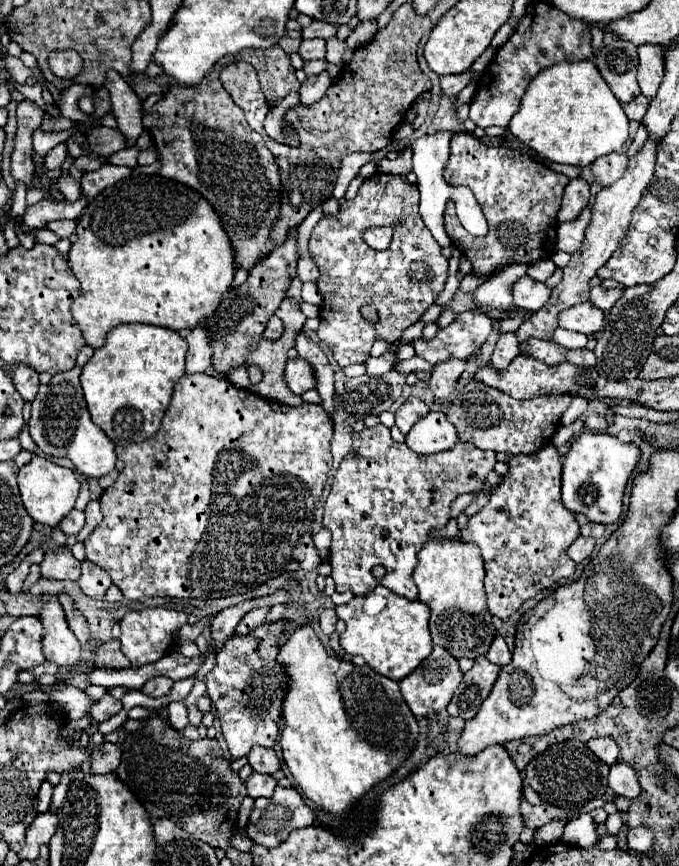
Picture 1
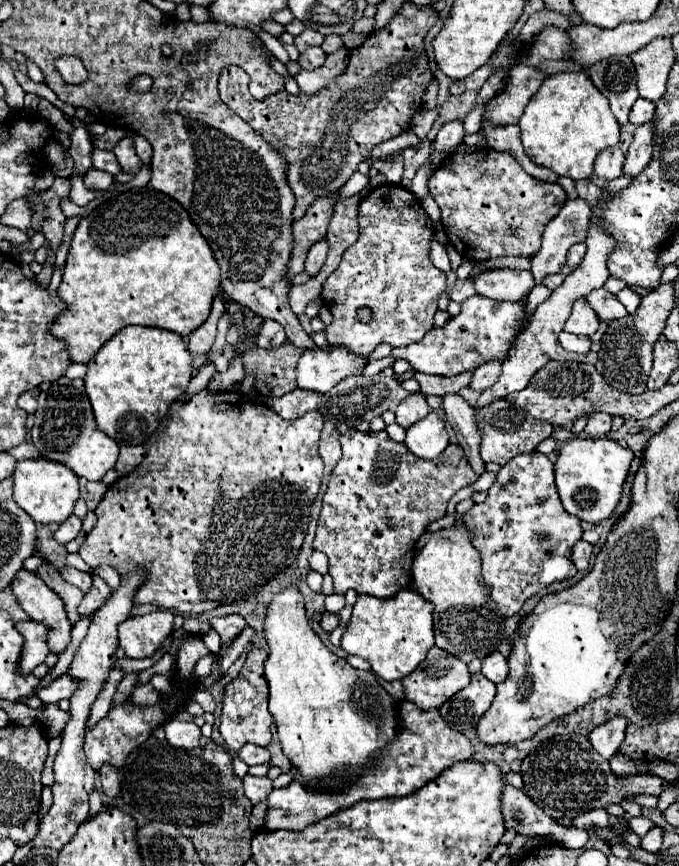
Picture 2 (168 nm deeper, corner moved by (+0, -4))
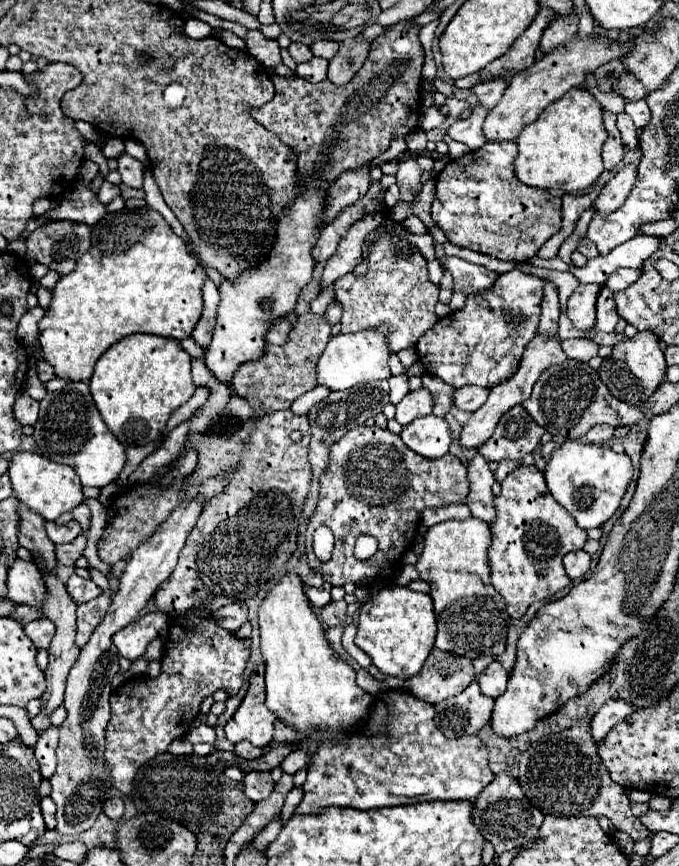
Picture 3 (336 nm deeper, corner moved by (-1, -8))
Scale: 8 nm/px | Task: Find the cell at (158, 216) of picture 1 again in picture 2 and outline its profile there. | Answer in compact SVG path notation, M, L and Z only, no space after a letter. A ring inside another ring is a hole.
M152 186L130 188L108 198L80 220L64 264L62 284L58 286L58 294L68 302L68 310L66 314L60 314L52 332L56 338L68 342L72 362L86 364L104 342L130 324L166 328L180 336L188 336L206 322L218 290L220 266L208 240L200 234L188 212L172 196L158 192Z

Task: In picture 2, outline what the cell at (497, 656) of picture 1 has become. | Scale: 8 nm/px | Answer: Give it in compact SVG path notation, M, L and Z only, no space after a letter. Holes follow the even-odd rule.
M496 650L496 652L492 652L490 656L486 656L484 660L482 660L482 674L488 678L488 680L492 680L492 682L502 682L504 678L506 678L506 674L508 674L508 662L506 662L506 658Z

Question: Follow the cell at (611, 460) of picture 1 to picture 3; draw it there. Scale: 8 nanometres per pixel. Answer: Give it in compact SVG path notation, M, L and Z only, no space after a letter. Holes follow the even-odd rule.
M565 440L551 454L543 476L551 496L575 518L581 528L589 530L599 528L615 514L631 482L633 466L627 454L617 454L611 448L597 444L579 444L575 440Z

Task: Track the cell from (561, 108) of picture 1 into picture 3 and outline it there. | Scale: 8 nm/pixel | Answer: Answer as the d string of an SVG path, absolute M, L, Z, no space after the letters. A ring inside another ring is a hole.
M569 90L565 98L549 104L541 118L527 126L517 138L519 154L515 158L515 174L521 182L533 188L549 190L561 188L565 192L579 192L589 188L603 172L601 162L601 146L607 138L607 130L603 126L601 104L585 90Z

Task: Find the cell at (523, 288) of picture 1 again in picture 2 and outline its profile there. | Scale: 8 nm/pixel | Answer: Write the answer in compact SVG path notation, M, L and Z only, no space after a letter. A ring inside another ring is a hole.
M492 270L474 278L476 292L500 302L524 302L534 288L530 270Z

